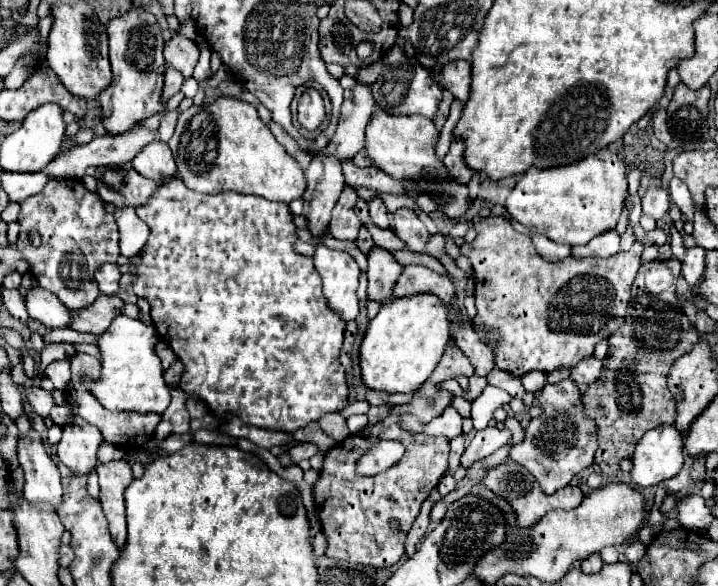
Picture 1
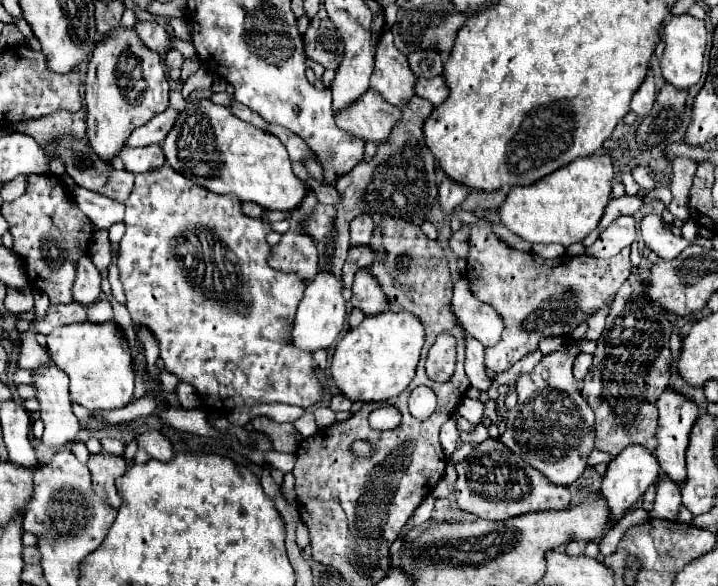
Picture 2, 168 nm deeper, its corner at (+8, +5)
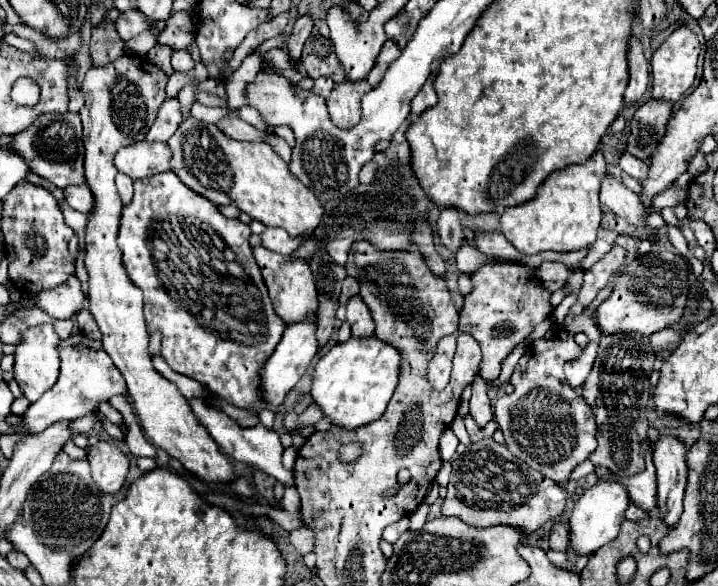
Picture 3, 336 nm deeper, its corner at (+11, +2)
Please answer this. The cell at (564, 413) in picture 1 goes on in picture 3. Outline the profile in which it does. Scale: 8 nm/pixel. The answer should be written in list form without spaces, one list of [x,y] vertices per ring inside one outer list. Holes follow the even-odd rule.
[[[552,324],[548,334],[530,344],[516,364],[510,378],[514,392],[500,396],[494,402],[494,418],[504,432],[508,450],[558,484],[568,482],[574,468],[596,448],[594,414],[584,398],[564,380],[564,364],[582,352],[584,348],[576,344],[572,334],[558,324]]]

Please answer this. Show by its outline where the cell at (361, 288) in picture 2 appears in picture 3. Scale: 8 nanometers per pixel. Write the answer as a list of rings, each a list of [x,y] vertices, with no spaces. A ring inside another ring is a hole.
[[[352,296],[346,304],[346,322],[352,326],[352,336],[370,336],[374,334],[374,320],[370,308],[360,300],[360,296]]]

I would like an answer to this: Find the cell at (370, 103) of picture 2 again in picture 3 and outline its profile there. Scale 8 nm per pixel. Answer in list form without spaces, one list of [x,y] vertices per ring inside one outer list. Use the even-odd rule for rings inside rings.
[[[366,80],[336,84],[330,98],[326,100],[332,122],[338,128],[354,128],[362,120],[360,96],[370,92],[372,86]]]

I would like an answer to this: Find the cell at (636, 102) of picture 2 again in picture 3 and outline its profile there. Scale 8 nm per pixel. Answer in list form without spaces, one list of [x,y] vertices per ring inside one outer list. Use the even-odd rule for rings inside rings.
[[[632,36],[630,40],[630,52],[628,52],[628,64],[630,64],[630,84],[626,88],[626,106],[634,108],[642,102],[644,92],[648,90],[648,80],[650,80],[650,72],[648,72],[648,62],[644,58],[642,52],[642,44],[638,40],[638,36]]]

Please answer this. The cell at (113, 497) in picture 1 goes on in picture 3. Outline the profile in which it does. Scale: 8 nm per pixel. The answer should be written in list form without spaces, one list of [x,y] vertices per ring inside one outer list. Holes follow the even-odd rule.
[[[98,442],[88,448],[88,462],[92,478],[102,492],[116,494],[124,486],[128,474],[128,456],[110,442]]]

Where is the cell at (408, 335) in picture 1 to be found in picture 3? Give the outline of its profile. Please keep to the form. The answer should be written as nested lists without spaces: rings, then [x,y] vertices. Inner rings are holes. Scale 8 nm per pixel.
[[[374,334],[362,338],[352,336],[346,342],[338,342],[330,348],[330,352],[324,358],[318,360],[314,368],[314,402],[322,408],[322,412],[328,418],[332,418],[336,426],[364,426],[384,414],[388,400],[392,398],[400,380],[400,362],[400,350],[388,342],[378,340]]]

